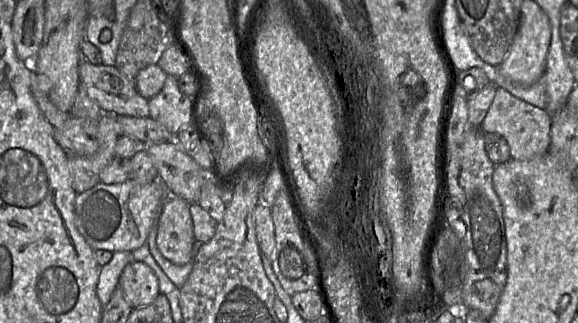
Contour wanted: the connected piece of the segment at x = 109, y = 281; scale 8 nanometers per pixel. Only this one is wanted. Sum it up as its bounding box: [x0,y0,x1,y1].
[97,251,134,307]

